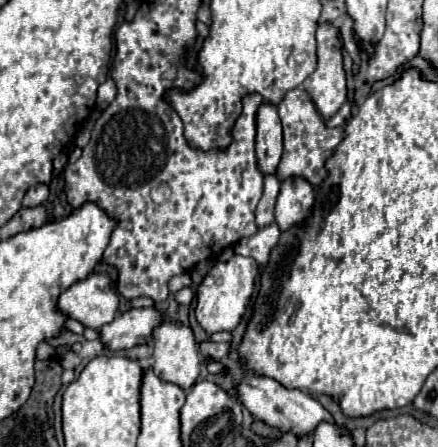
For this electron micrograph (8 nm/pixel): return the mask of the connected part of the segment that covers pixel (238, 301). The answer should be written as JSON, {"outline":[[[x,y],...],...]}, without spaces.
{"outline":[[[235,254],[229,262],[219,262],[215,268],[211,268],[209,276],[203,280],[203,284],[197,290],[197,308],[195,308],[197,322],[203,326],[207,334],[237,328],[237,324],[245,316],[251,294],[255,290],[255,280],[259,274],[257,268],[259,266],[253,258],[241,254]]]}

